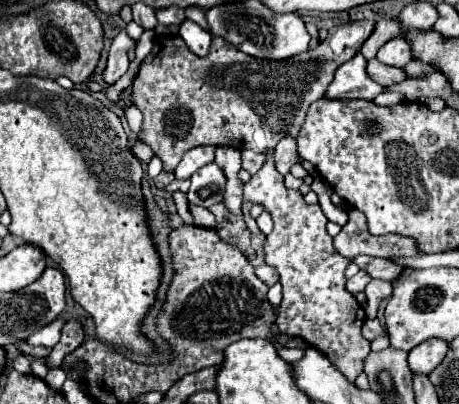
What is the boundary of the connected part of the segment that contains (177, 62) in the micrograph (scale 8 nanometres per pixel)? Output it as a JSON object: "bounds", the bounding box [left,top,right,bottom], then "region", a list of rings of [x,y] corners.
{"bounds":[133,20,375,172],"region":[[[355,20],[351,24],[341,24],[329,30],[329,36],[319,42],[317,48],[299,54],[289,60],[261,60],[243,54],[235,46],[229,46],[223,38],[213,38],[211,52],[205,58],[197,58],[181,40],[181,36],[155,36],[153,50],[141,62],[139,74],[133,80],[133,104],[143,112],[143,126],[139,140],[147,144],[153,154],[163,162],[163,170],[171,172],[181,156],[195,146],[233,146],[237,150],[255,150],[265,152],[277,144],[285,134],[297,136],[309,104],[325,96],[329,82],[333,80],[335,70],[351,60],[371,36],[375,22],[373,20]]]}

